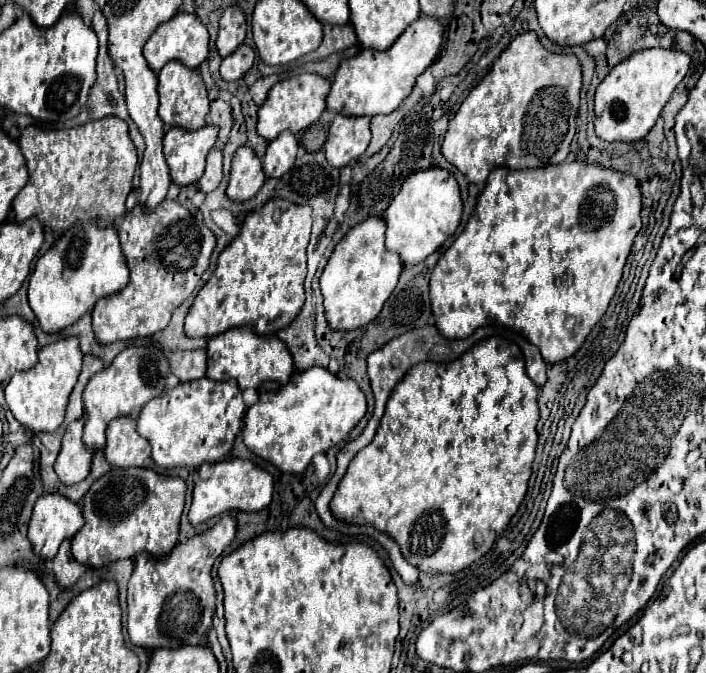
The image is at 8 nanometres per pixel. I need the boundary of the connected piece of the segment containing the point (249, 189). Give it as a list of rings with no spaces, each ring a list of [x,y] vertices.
[[[249,145],[237,149],[231,165],[231,179],[227,185],[227,197],[231,201],[247,201],[265,183],[263,163]]]

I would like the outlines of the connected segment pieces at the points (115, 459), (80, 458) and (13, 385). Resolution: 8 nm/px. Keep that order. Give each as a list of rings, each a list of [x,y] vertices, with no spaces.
[[[117,417],[109,423],[105,457],[113,467],[143,467],[151,457],[151,445],[137,433],[133,417]]]
[[[83,419],[73,421],[63,435],[63,445],[55,461],[55,473],[59,481],[65,485],[81,483],[91,471],[93,451],[89,451],[83,445],[81,435],[83,435]]]
[[[67,337],[63,341],[41,347],[37,365],[31,371],[23,371],[11,377],[5,387],[5,399],[13,417],[25,429],[35,433],[53,433],[63,423],[69,395],[81,373],[81,359],[83,353],[79,349],[79,339]]]

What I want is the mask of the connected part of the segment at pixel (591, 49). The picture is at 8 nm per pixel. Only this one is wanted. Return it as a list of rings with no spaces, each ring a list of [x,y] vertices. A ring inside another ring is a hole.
[[[595,39],[595,41],[585,43],[583,49],[585,49],[587,55],[591,55],[591,57],[601,57],[601,55],[605,53],[605,49],[607,49],[607,41],[605,41],[605,39]]]

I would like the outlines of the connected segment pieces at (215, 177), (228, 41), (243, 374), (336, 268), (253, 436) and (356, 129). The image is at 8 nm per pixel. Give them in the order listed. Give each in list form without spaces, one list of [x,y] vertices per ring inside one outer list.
[[[213,149],[207,155],[207,169],[199,179],[199,189],[203,193],[211,193],[221,183],[221,177],[223,177],[223,151]]]
[[[229,7],[219,21],[219,35],[215,41],[219,55],[227,57],[229,53],[233,53],[243,43],[245,31],[247,31],[245,15],[241,13],[239,7]]]
[[[235,327],[231,331],[225,331],[223,335],[211,337],[207,343],[209,353],[209,367],[207,367],[207,379],[211,381],[227,381],[237,379],[241,389],[247,387],[259,387],[265,381],[277,381],[287,383],[287,379],[293,373],[293,359],[287,351],[287,345],[277,335],[255,335],[249,327]]]
[[[369,217],[355,225],[335,247],[325,271],[321,275],[321,293],[325,305],[325,317],[333,331],[353,331],[373,321],[389,295],[393,293],[401,275],[401,259],[383,245],[385,221],[381,217]]]
[[[311,367],[295,373],[279,391],[265,391],[259,401],[247,409],[243,441],[255,455],[273,463],[285,473],[303,473],[313,455],[325,453],[341,443],[367,411],[365,393],[353,379],[329,373],[323,367]]]
[[[335,115],[325,141],[327,161],[341,169],[365,153],[371,141],[369,117],[343,117]]]

